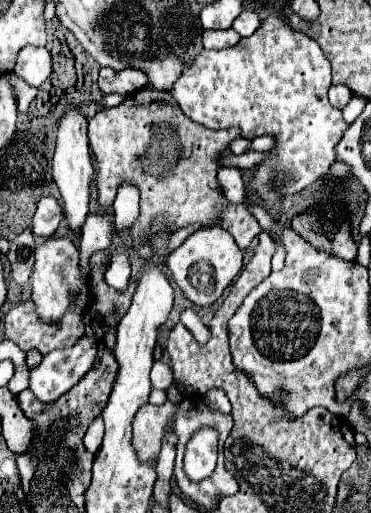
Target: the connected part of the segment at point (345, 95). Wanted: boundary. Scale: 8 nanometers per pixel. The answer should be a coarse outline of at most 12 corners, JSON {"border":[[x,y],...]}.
{"border":[[331,86],[329,102],[339,110],[349,104],[353,92],[347,86]]}

